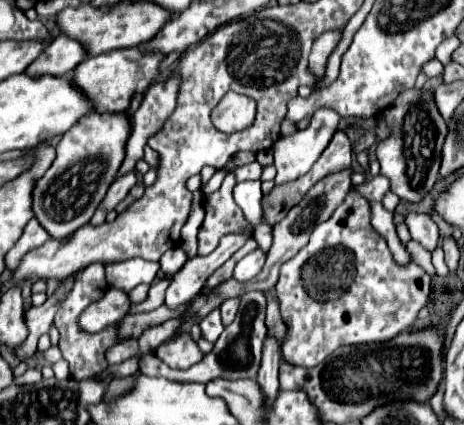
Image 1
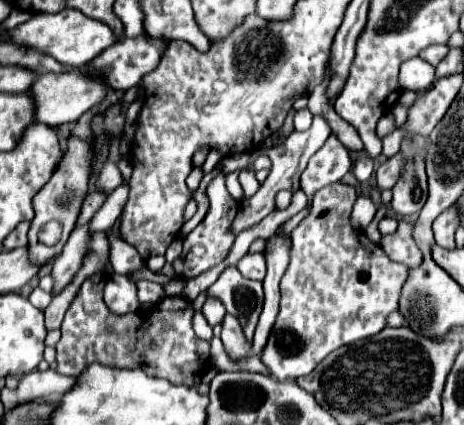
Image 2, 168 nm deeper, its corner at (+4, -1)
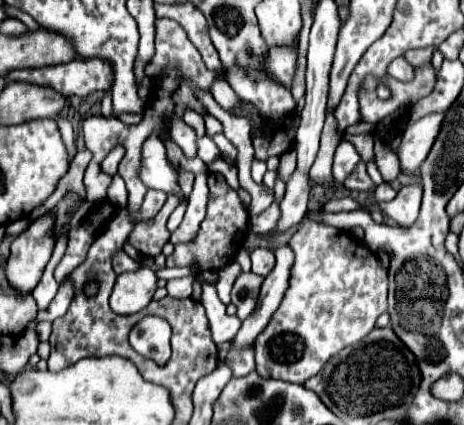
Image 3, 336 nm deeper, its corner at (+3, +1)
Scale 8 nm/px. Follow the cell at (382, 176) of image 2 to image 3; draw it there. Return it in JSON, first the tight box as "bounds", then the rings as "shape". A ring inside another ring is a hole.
{"bounds":[397,114,445,170],"shape":[[[427,114],[425,118],[419,118],[415,124],[407,126],[397,148],[399,164],[403,170],[417,170],[421,166],[433,148],[437,134],[441,132],[441,120],[445,120],[445,114]]]}

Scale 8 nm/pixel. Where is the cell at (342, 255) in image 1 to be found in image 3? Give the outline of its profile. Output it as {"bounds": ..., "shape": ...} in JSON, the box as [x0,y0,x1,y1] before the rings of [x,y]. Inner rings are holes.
{"bounds":[253,220,387,384],"shape":[[[305,220],[289,246],[295,252],[291,286],[253,348],[263,378],[303,384],[333,354],[375,328],[375,320],[387,310],[387,270],[361,240],[313,220]]]}

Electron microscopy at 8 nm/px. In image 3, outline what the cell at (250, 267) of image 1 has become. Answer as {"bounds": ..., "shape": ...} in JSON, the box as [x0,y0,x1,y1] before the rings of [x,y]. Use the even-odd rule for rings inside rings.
{"bounds":[251,248,275,276],"shape":[[[257,248],[251,252],[253,272],[259,276],[267,276],[275,266],[275,254],[269,248]]]}

